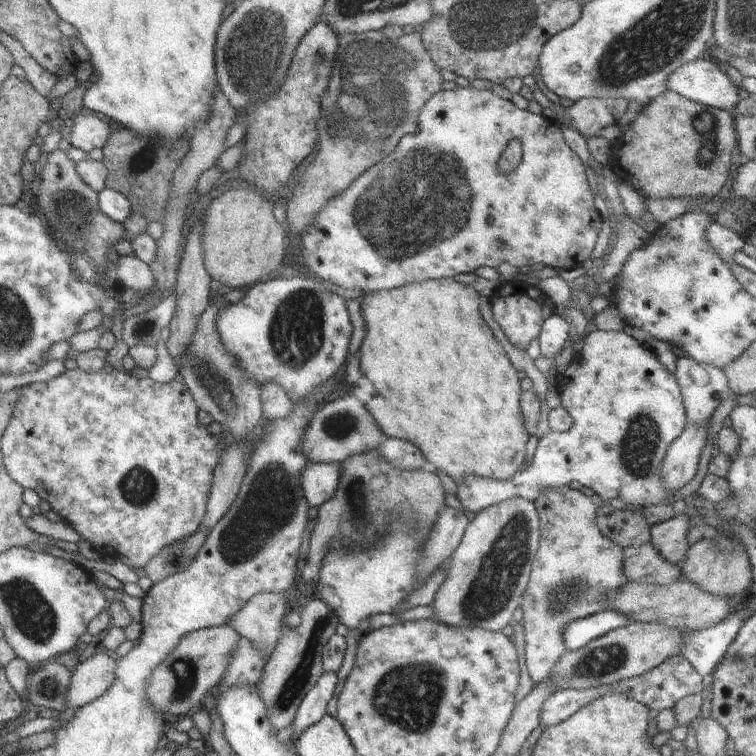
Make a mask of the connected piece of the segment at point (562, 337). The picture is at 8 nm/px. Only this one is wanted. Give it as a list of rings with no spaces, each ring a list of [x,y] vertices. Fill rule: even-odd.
[[[559,313],[550,315],[544,320],[538,342],[541,356],[552,358],[568,345],[570,328],[567,320]]]

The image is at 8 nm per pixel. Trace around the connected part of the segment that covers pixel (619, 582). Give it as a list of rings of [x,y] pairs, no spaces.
[[[569,486],[542,490],[534,500],[539,516],[540,542],[536,558],[532,561],[531,575],[521,596],[524,629],[524,662],[534,684],[549,676],[550,669],[560,655],[567,651],[563,630],[572,622],[594,613],[608,610],[607,594],[619,589],[627,579],[623,573],[624,550],[618,542],[606,538],[596,522],[597,507],[589,496]]]

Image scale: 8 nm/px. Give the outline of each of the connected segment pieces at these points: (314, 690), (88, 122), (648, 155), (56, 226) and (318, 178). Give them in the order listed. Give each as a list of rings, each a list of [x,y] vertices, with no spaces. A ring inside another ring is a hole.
[[[324,672],[318,682],[306,693],[298,707],[293,722],[293,739],[298,738],[309,726],[316,724],[326,714],[326,704],[338,684],[336,673]]]
[[[93,115],[78,116],[74,127],[65,131],[65,136],[72,147],[84,150],[84,155],[94,148],[103,148],[112,134],[110,125]]]
[[[666,90],[658,97],[654,98],[652,102],[645,105],[638,114],[638,117],[630,123],[628,130],[623,132],[622,136],[617,139],[612,145],[612,155],[609,159],[610,168],[618,175],[618,179],[626,180],[629,182],[644,198],[705,198],[706,201],[713,201],[721,199],[725,194],[726,186],[731,180],[732,174],[730,168],[732,168],[730,162],[732,162],[732,152],[737,146],[737,134],[735,131],[735,122],[733,113],[726,112],[722,109],[715,109],[711,106],[701,105],[700,103],[688,100],[681,97],[680,94],[674,91]]]
[[[56,149],[47,155],[37,200],[38,216],[47,218],[48,234],[58,242],[60,250],[76,250],[78,258],[88,261],[94,268],[94,274],[104,268],[106,246],[109,246],[110,252],[110,244],[114,246],[116,240],[123,240],[125,228],[100,210],[98,192],[83,181],[76,171],[76,163],[65,151]]]
[[[380,30],[365,33],[346,33],[337,37],[335,64],[331,79],[321,99],[321,116],[316,120],[318,154],[303,174],[294,195],[286,205],[291,238],[299,235],[314,215],[353,180],[364,174],[370,166],[378,164],[386,154],[392,154],[400,138],[417,130],[419,112],[425,102],[441,89],[443,78],[425,49],[419,32],[404,33],[393,40]]]

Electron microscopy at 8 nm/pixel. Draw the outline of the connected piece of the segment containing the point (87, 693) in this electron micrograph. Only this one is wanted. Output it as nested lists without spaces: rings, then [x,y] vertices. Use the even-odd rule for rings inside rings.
[[[97,653],[72,670],[67,692],[67,708],[80,709],[94,702],[112,686],[117,662],[112,656]]]

